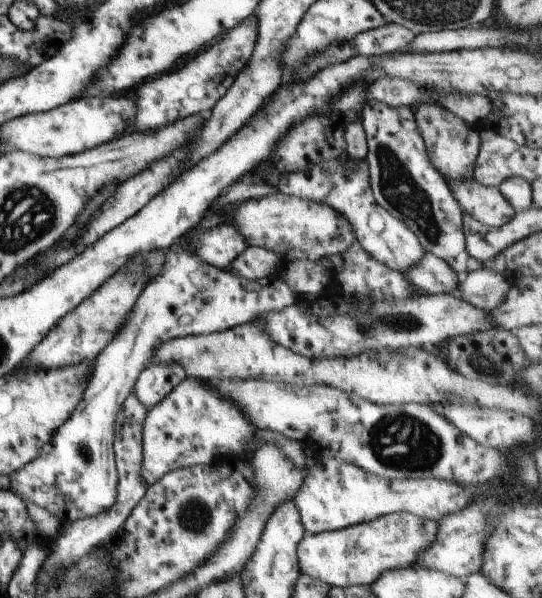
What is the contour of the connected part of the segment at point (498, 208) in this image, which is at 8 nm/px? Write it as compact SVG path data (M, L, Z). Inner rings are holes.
M448 181L453 198L463 213L471 215L477 222L488 227L503 226L514 214L514 210L501 196L497 186L486 186L475 181Z

